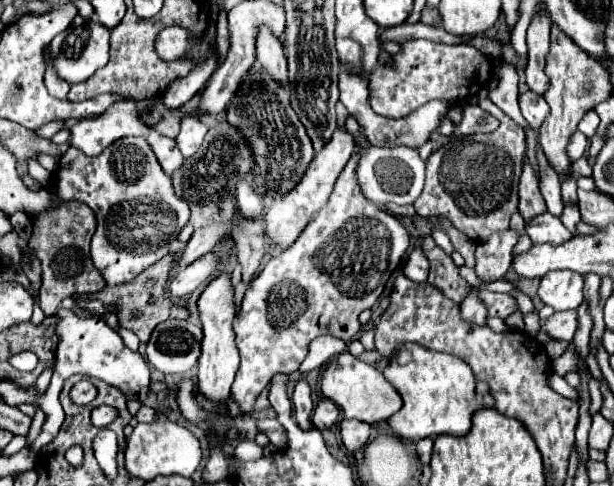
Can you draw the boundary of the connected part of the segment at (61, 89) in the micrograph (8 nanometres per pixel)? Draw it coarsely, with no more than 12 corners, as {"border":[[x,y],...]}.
{"border":[[44,47],[46,87],[58,97],[66,99],[70,85],[54,73],[54,57],[50,47]]}

